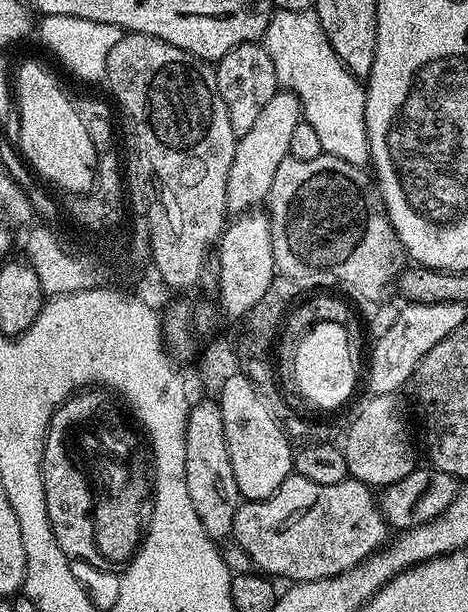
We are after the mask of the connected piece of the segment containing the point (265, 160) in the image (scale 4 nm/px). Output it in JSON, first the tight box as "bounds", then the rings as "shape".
{"bounds":[226,89,302,212],"shape":[[[281,89],[258,115],[258,121],[250,132],[239,135],[234,148],[234,160],[230,160],[230,176],[226,176],[226,204],[229,211],[244,212],[256,208],[267,199],[270,184],[274,184],[274,172],[278,172],[278,164],[289,158],[288,149],[294,128],[302,120],[300,101],[290,90]]]}

